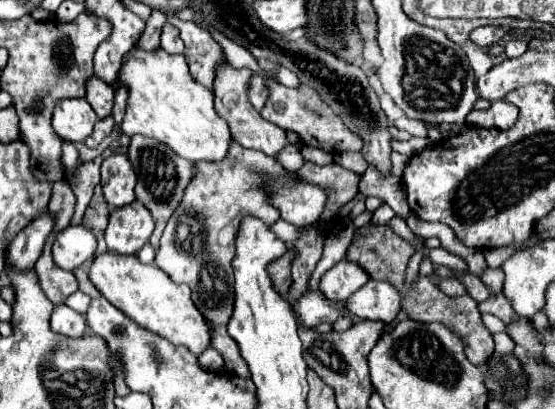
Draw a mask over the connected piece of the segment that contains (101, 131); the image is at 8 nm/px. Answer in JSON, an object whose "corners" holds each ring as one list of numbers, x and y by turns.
{"corners":[[107,117,107,119,101,119,95,123,95,129,91,133,91,141,85,141,89,147,97,147,111,131,113,131,113,117]]}

